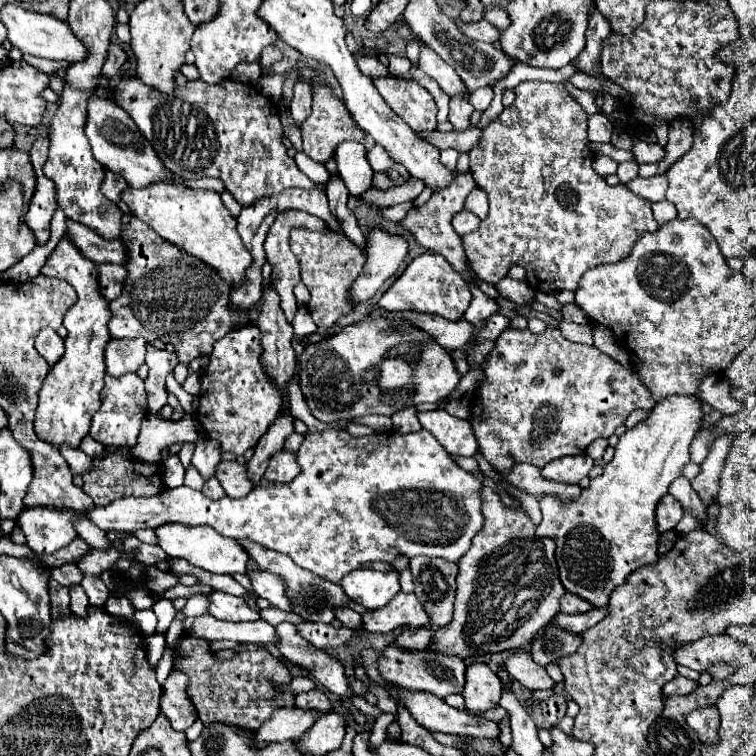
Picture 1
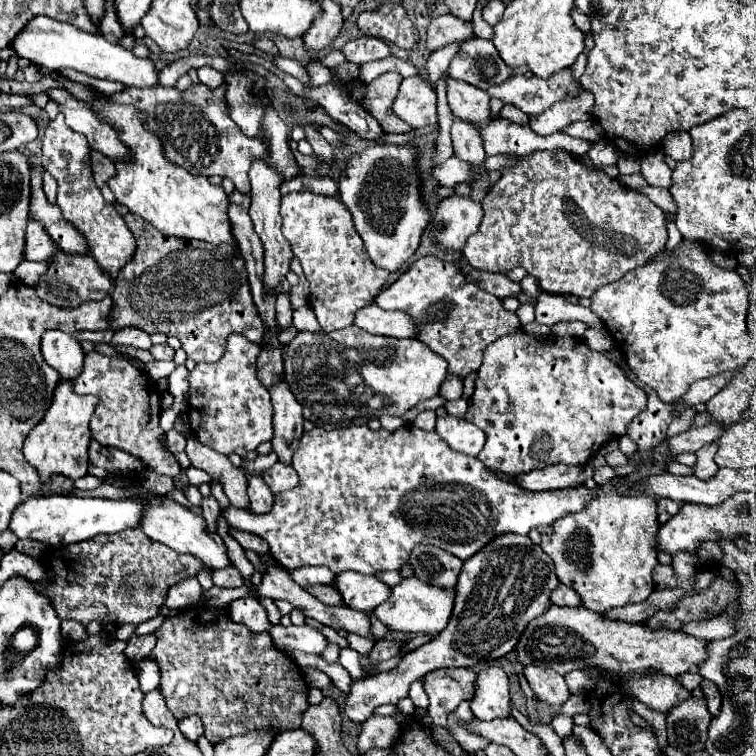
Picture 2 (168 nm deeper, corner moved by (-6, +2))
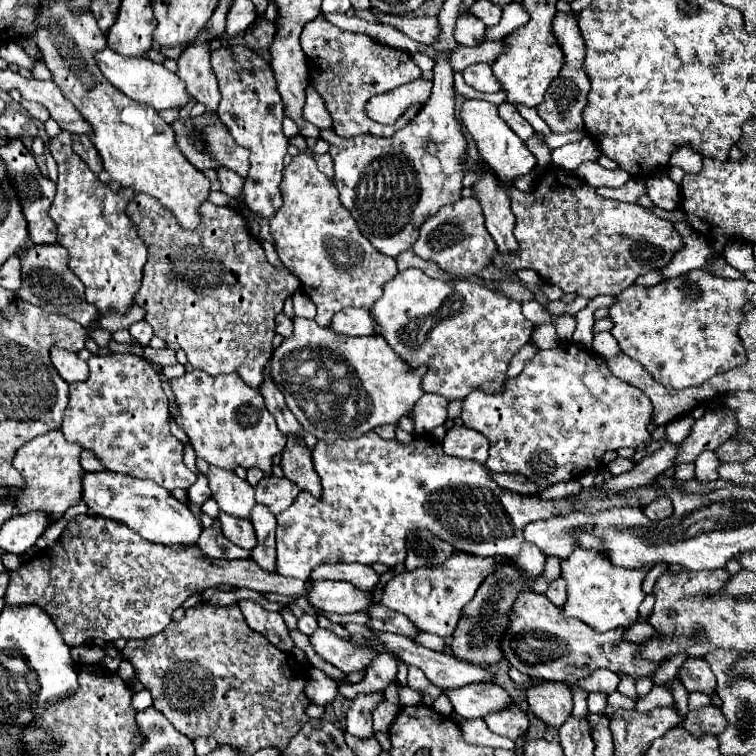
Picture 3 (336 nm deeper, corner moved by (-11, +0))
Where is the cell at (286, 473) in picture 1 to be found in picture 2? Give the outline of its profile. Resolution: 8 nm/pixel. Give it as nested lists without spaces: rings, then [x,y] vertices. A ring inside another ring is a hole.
[[[277,462],[277,464],[273,464],[271,468],[267,468],[263,472],[263,480],[265,480],[265,484],[269,486],[269,490],[273,494],[279,494],[279,492],[295,488],[299,476],[297,476],[297,472],[295,472],[293,466]]]

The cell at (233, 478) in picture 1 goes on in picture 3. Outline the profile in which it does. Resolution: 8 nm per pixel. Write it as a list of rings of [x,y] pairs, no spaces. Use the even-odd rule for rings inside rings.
[[[210,466],[208,472],[212,498],[218,502],[220,510],[238,518],[248,518],[254,500],[254,488],[244,480],[238,478],[234,470],[224,470],[218,466]]]

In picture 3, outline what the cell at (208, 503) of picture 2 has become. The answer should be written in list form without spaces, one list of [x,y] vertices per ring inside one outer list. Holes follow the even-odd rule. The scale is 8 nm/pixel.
[[[214,518],[212,526],[204,528],[204,532],[200,534],[200,548],[204,548],[204,554],[208,554],[210,558],[220,558],[220,560],[234,560],[234,558],[250,556],[248,550],[242,550],[236,544],[232,544],[228,538],[224,538],[218,518]]]

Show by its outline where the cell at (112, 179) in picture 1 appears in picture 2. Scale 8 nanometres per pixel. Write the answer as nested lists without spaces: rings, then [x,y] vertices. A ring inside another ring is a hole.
[[[95,150],[89,152],[89,158],[91,158],[93,180],[95,180],[97,186],[103,186],[103,184],[115,174],[115,166],[113,166],[113,162],[111,162],[107,156],[103,156],[101,152],[95,152]]]

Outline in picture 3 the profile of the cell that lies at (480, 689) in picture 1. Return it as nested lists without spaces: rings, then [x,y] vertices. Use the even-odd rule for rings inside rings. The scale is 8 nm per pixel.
[[[516,702],[510,704],[508,708],[486,714],[484,722],[488,724],[488,728],[492,732],[506,736],[510,740],[518,740],[528,730],[528,716],[524,714],[524,710],[520,710],[520,706]]]

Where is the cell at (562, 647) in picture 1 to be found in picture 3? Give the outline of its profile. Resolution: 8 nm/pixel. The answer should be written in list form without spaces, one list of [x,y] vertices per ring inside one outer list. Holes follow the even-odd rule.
[[[524,592],[512,608],[510,626],[502,640],[504,656],[514,668],[522,674],[528,674],[536,680],[558,680],[566,684],[576,684],[598,668],[608,668],[616,674],[638,678],[652,678],[660,662],[650,662],[640,658],[640,642],[626,640],[624,634],[628,628],[620,626],[610,632],[596,632],[592,626],[584,624],[578,618],[564,616],[564,610],[554,606],[544,594]]]

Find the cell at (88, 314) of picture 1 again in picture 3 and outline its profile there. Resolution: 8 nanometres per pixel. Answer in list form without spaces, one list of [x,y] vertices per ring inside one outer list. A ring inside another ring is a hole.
[[[60,428],[44,436],[36,436],[28,444],[24,444],[14,458],[14,468],[26,480],[26,488],[22,490],[22,494],[16,496],[18,510],[22,514],[32,510],[42,510],[50,514],[52,520],[58,520],[70,506],[76,506],[82,500],[82,478],[86,474],[84,468],[80,466],[82,450],[84,450],[82,446],[68,442]]]

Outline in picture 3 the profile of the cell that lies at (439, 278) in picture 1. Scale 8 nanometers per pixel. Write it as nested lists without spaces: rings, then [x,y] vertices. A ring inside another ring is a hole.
[[[416,268],[398,272],[396,278],[384,286],[382,298],[372,306],[372,318],[376,320],[376,330],[388,340],[400,358],[404,358],[410,366],[428,366],[428,374],[422,382],[424,392],[434,392],[450,400],[464,398],[474,388],[500,392],[506,382],[506,366],[510,358],[526,342],[530,342],[534,330],[534,324],[524,318],[520,302],[498,296],[496,292],[478,284],[434,280]]]

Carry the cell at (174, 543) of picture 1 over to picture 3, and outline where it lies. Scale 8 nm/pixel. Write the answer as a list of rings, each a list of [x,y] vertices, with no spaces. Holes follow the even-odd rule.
[[[88,472],[84,476],[84,502],[90,508],[92,516],[110,518],[126,524],[142,538],[166,544],[166,546],[196,546],[202,534],[200,520],[192,514],[188,504],[178,502],[172,492],[164,490],[152,480],[138,480],[128,474],[118,472]]]

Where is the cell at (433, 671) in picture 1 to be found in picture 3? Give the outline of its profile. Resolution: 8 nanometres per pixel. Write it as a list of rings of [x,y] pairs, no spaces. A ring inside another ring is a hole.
[[[468,684],[462,688],[444,690],[444,694],[450,698],[454,712],[464,718],[482,718],[482,714],[502,710],[512,704],[508,692],[498,684]]]

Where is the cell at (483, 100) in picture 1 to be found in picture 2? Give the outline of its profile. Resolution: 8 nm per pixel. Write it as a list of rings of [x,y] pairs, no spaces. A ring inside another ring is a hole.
[[[565,68],[563,72],[557,72],[555,76],[543,80],[543,78],[513,78],[513,80],[505,80],[499,86],[493,86],[487,90],[489,96],[493,98],[501,98],[505,104],[513,104],[519,110],[523,110],[529,116],[537,116],[541,112],[545,112],[547,108],[551,108],[555,102],[559,100],[567,100],[567,98],[577,98],[581,92],[579,82],[573,78],[571,68]]]

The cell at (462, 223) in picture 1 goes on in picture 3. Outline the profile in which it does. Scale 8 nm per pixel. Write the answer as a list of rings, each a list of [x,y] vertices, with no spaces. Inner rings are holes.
[[[460,198],[454,204],[442,206],[436,218],[430,218],[420,226],[420,238],[414,242],[412,252],[424,260],[436,262],[442,270],[450,274],[478,274],[484,266],[490,264],[496,244],[484,226],[484,214],[476,198]]]

